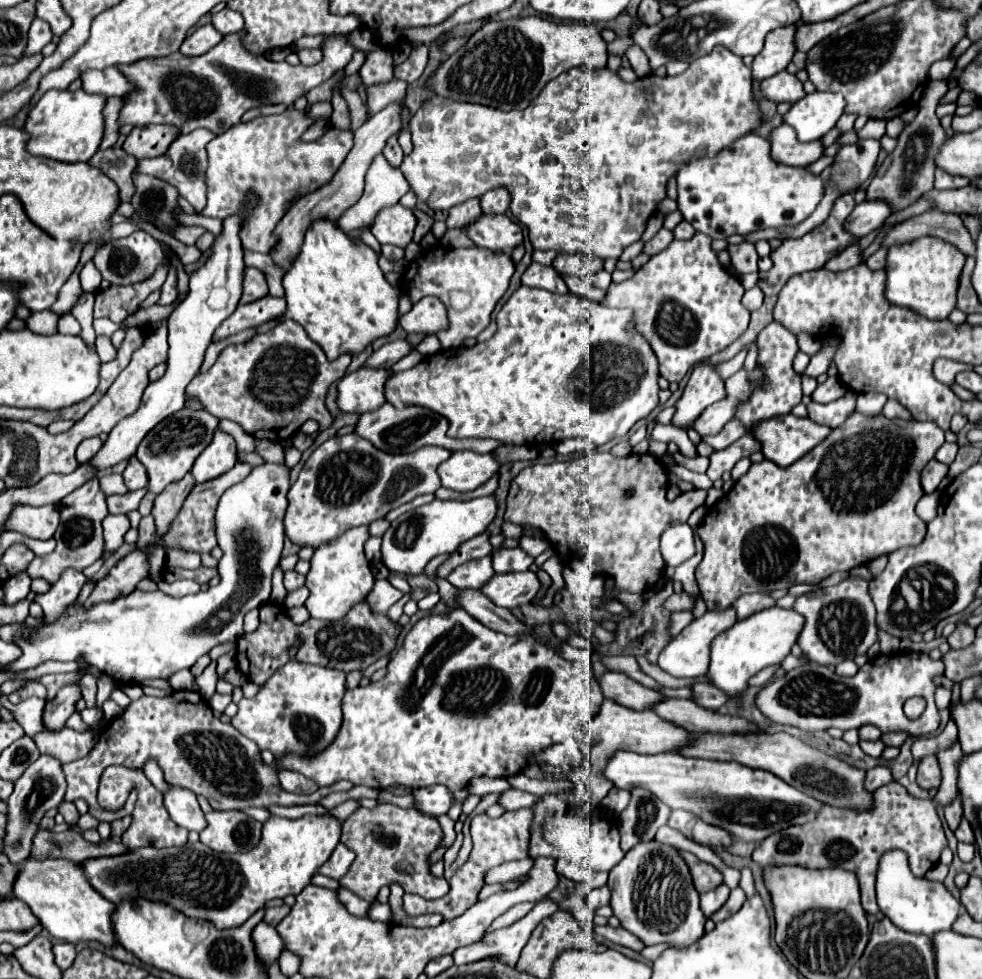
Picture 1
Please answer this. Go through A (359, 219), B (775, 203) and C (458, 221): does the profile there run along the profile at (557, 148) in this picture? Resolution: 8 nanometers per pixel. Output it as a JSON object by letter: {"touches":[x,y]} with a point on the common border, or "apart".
{"A":{"touches":[404,177]},"B":{"touches":[712,153]},"C":{"touches":[462,202]}}

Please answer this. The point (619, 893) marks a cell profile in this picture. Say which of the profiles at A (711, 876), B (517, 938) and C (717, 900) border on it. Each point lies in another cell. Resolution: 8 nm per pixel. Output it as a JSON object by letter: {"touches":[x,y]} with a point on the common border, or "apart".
{"A":{"touches":[690,873]},"B":"apart","C":{"touches":[700,907]}}

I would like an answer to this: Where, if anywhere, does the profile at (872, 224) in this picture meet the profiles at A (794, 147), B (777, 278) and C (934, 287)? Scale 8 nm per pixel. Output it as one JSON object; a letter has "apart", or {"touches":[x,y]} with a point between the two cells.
{"A":"apart","B":{"touches":[843,223]},"C":"apart"}

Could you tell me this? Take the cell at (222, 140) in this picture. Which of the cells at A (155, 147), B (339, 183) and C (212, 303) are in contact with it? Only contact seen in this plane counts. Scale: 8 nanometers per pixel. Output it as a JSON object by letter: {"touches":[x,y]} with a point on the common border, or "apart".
{"A":"apart","B":{"touches":[311,192]},"C":{"touches":[239,228]}}

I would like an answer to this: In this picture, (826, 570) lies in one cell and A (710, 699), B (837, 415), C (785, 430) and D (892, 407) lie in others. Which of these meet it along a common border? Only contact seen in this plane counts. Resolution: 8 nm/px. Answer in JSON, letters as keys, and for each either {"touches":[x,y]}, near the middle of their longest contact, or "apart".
{"A":"apart","B":{"touches":[844,422]},"C":{"touches":[801,457]},"D":{"touches":[895,418]}}

